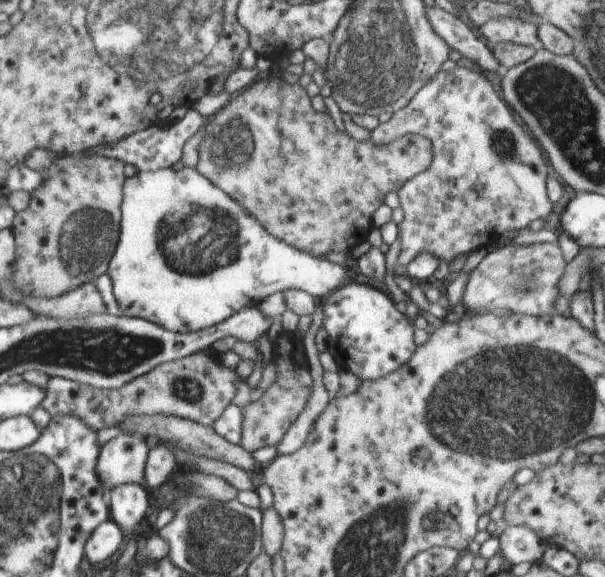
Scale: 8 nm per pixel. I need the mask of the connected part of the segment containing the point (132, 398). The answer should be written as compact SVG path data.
M195 351L191 356L181 360L163 363L150 373L122 386L117 398L113 398L113 390L111 390L109 410L113 408L117 410L111 412L109 418L86 418L85 421L95 430L100 431L107 430L108 427L117 427L126 417L133 414L149 416L166 414L195 421L204 427L211 427L211 424L227 408L231 398L235 396L235 382L237 382L237 374L233 369L229 370L217 364L217 360L213 362L204 351Z

